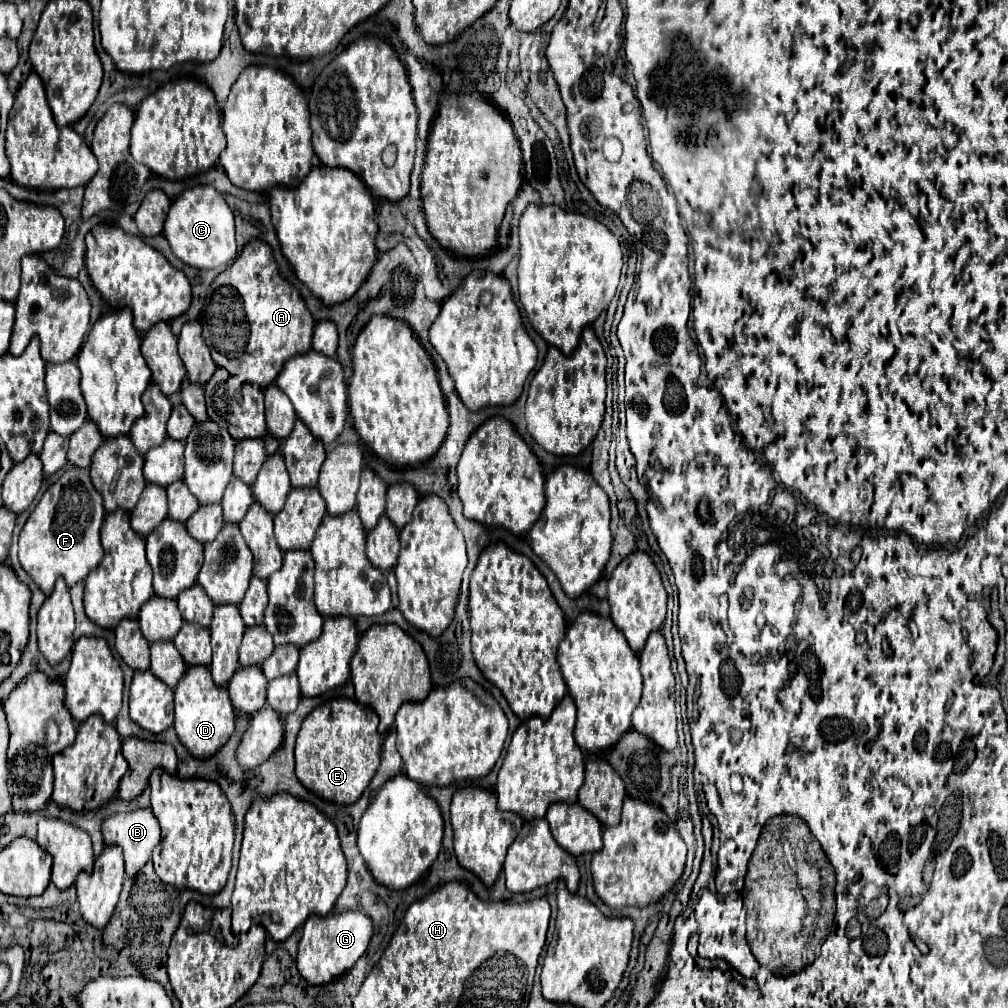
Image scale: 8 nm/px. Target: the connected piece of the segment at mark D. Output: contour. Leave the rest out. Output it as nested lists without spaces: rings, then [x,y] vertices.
[[[188,667],[174,689],[174,729],[194,757],[212,757],[234,731],[236,709],[228,689],[214,683],[208,667]]]

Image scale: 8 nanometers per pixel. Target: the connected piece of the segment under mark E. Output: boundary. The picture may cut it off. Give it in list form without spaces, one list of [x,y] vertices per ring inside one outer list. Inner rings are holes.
[[[334,697],[316,707],[304,719],[296,739],[296,777],[300,783],[320,797],[350,805],[370,785],[380,765],[382,737],[378,733],[378,715],[372,707],[354,699]]]

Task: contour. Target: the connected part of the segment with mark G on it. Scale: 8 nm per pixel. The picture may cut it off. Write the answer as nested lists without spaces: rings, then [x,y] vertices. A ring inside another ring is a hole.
[[[332,911],[328,915],[310,915],[302,929],[298,945],[298,971],[310,985],[328,983],[342,973],[348,973],[352,965],[364,955],[372,939],[372,919],[362,911]]]

